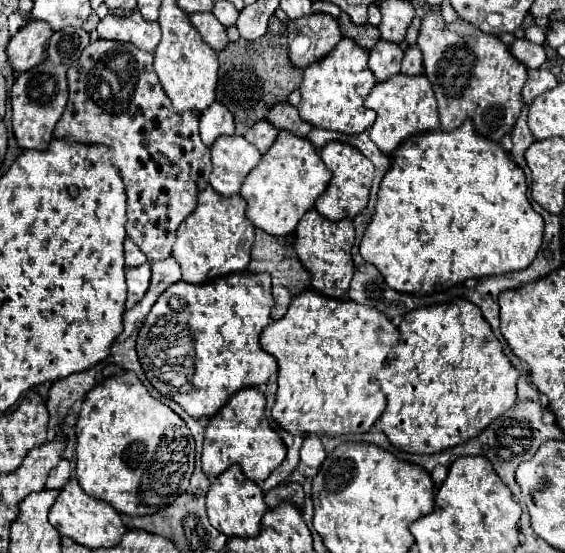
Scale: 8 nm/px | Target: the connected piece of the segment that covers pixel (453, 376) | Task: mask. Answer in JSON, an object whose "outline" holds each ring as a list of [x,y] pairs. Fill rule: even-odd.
{"outline":[[[456,298],[446,304],[422,306],[408,312],[400,326],[400,342],[384,360],[378,372],[378,382],[388,398],[386,410],[380,416],[380,430],[390,442],[406,452],[434,454],[478,436],[492,420],[510,410],[516,402],[516,382],[520,372],[510,364],[500,340],[494,336],[482,312],[466,298]]]}

